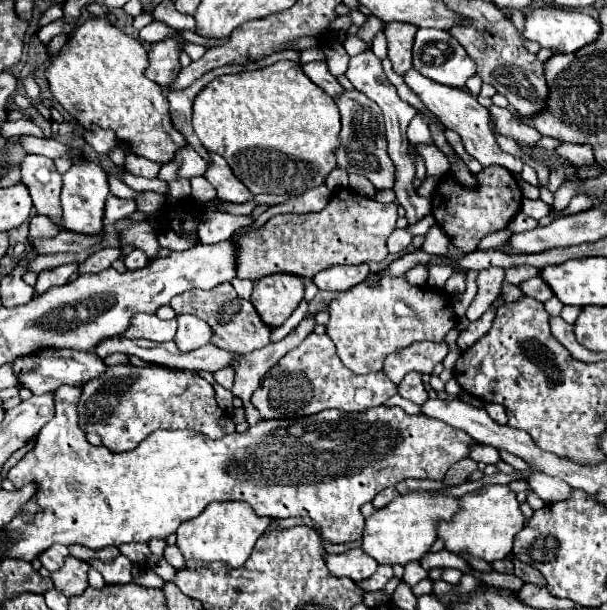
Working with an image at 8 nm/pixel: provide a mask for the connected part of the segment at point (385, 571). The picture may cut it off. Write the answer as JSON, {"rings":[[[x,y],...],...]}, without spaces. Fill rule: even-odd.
{"rings":[[[379,565],[377,571],[367,579],[367,581],[357,581],[357,585],[363,589],[363,591],[379,591],[385,587],[385,583],[393,577],[393,569],[391,565]]]}

